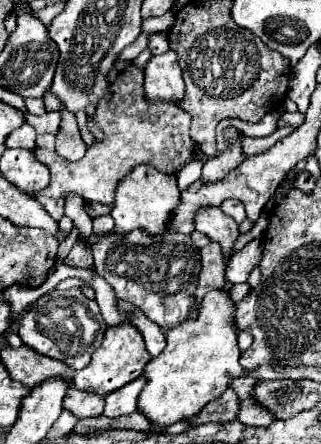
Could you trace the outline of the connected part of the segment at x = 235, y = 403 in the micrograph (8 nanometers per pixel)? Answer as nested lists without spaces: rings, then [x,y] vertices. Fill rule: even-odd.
[[[233,389],[225,391],[225,395],[213,399],[213,403],[207,403],[197,415],[185,419],[191,427],[195,425],[205,425],[205,423],[225,423],[225,421],[237,421],[237,411],[239,411],[241,401],[237,399],[237,393]]]

